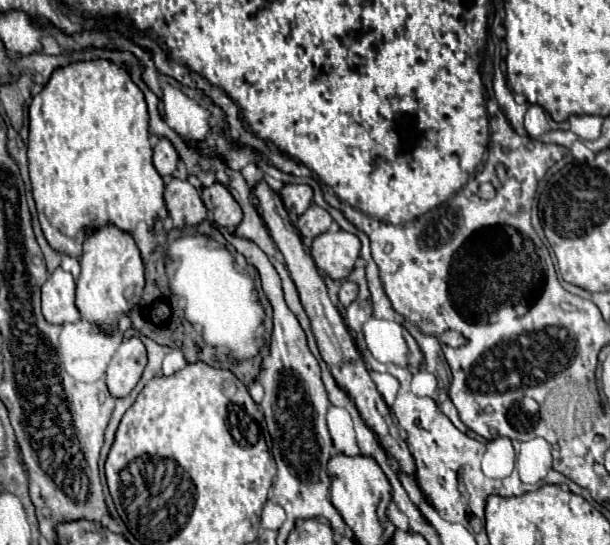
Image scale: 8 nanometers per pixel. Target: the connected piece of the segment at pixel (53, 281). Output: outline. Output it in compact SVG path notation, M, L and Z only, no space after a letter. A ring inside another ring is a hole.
M58 267L42 285L42 315L52 325L80 321L74 305L74 277Z

